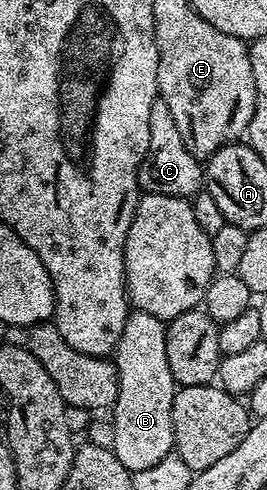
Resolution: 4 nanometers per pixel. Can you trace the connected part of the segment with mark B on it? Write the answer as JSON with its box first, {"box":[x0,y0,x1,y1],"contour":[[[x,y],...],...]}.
{"box":[111,312,175,474],"contour":[[[130,312],[115,350],[119,395],[111,410],[111,448],[119,463],[123,463],[123,467],[127,467],[132,474],[155,467],[159,459],[174,452],[171,411],[175,382],[167,363],[166,328],[166,322],[160,321],[155,315]]]}

